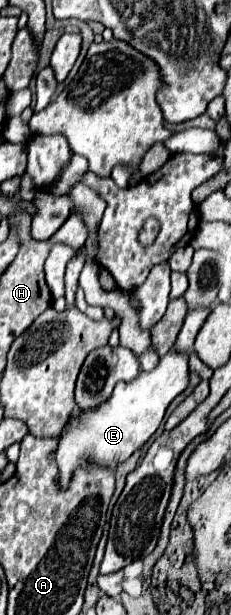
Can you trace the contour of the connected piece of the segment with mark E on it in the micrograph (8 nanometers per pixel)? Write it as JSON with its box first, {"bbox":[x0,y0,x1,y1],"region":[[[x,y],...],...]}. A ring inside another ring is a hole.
{"bbox":[55,350,189,486],"region":[[[169,350],[151,372],[141,372],[131,382],[119,382],[113,396],[91,412],[77,414],[65,426],[59,448],[55,452],[61,486],[67,486],[73,470],[83,462],[95,462],[101,466],[117,466],[125,462],[135,450],[139,450],[159,428],[167,406],[189,386],[189,354]]]}

